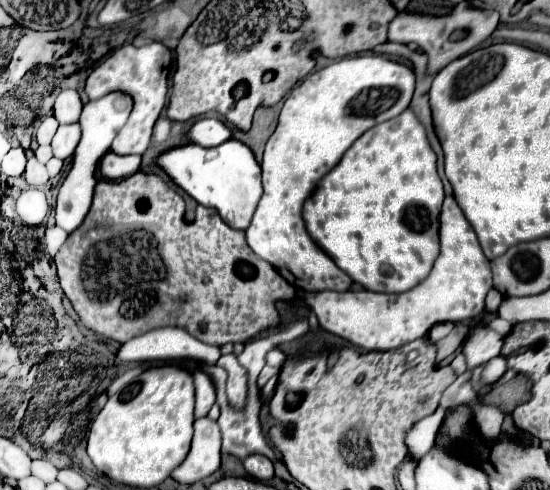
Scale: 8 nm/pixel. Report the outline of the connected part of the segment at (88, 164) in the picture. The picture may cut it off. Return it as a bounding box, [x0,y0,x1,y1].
[56,92,132,234]

